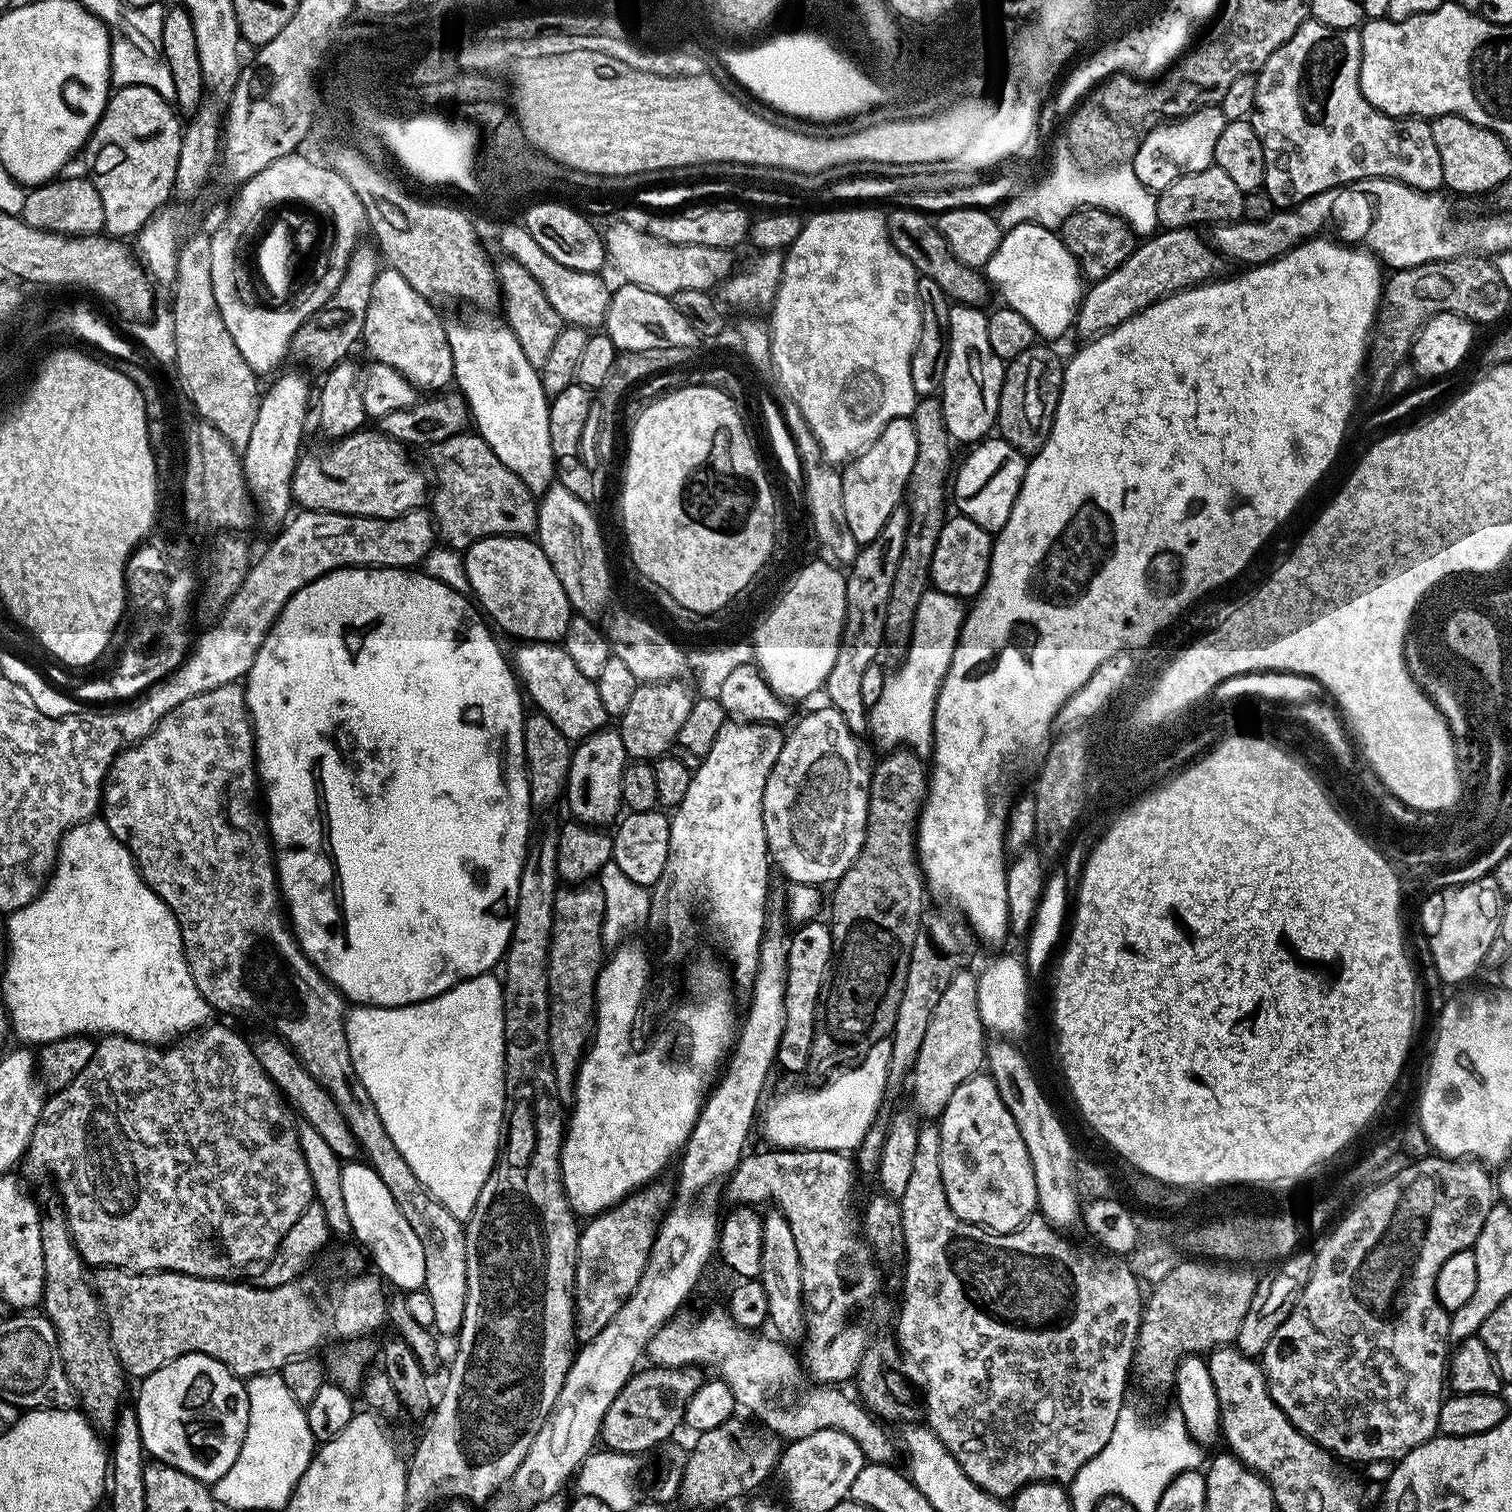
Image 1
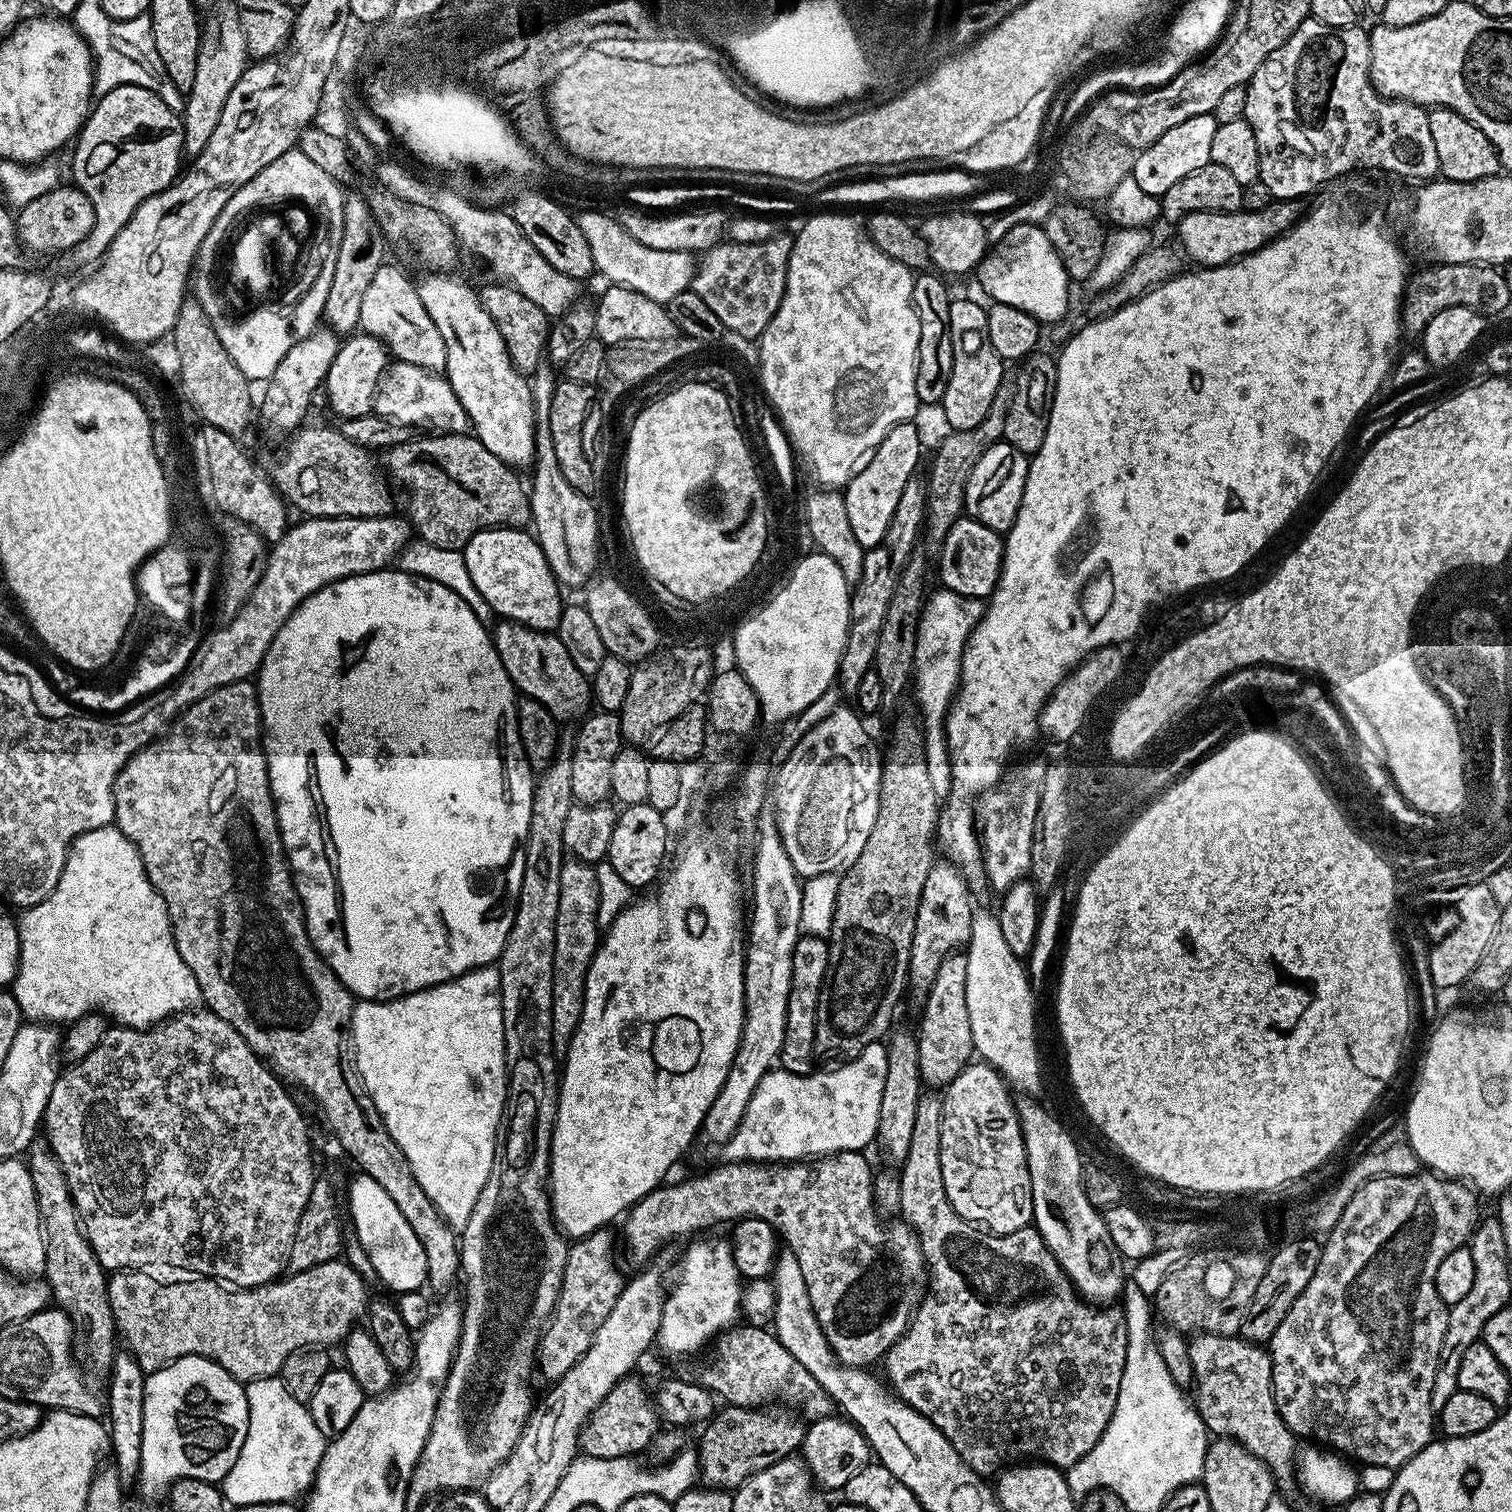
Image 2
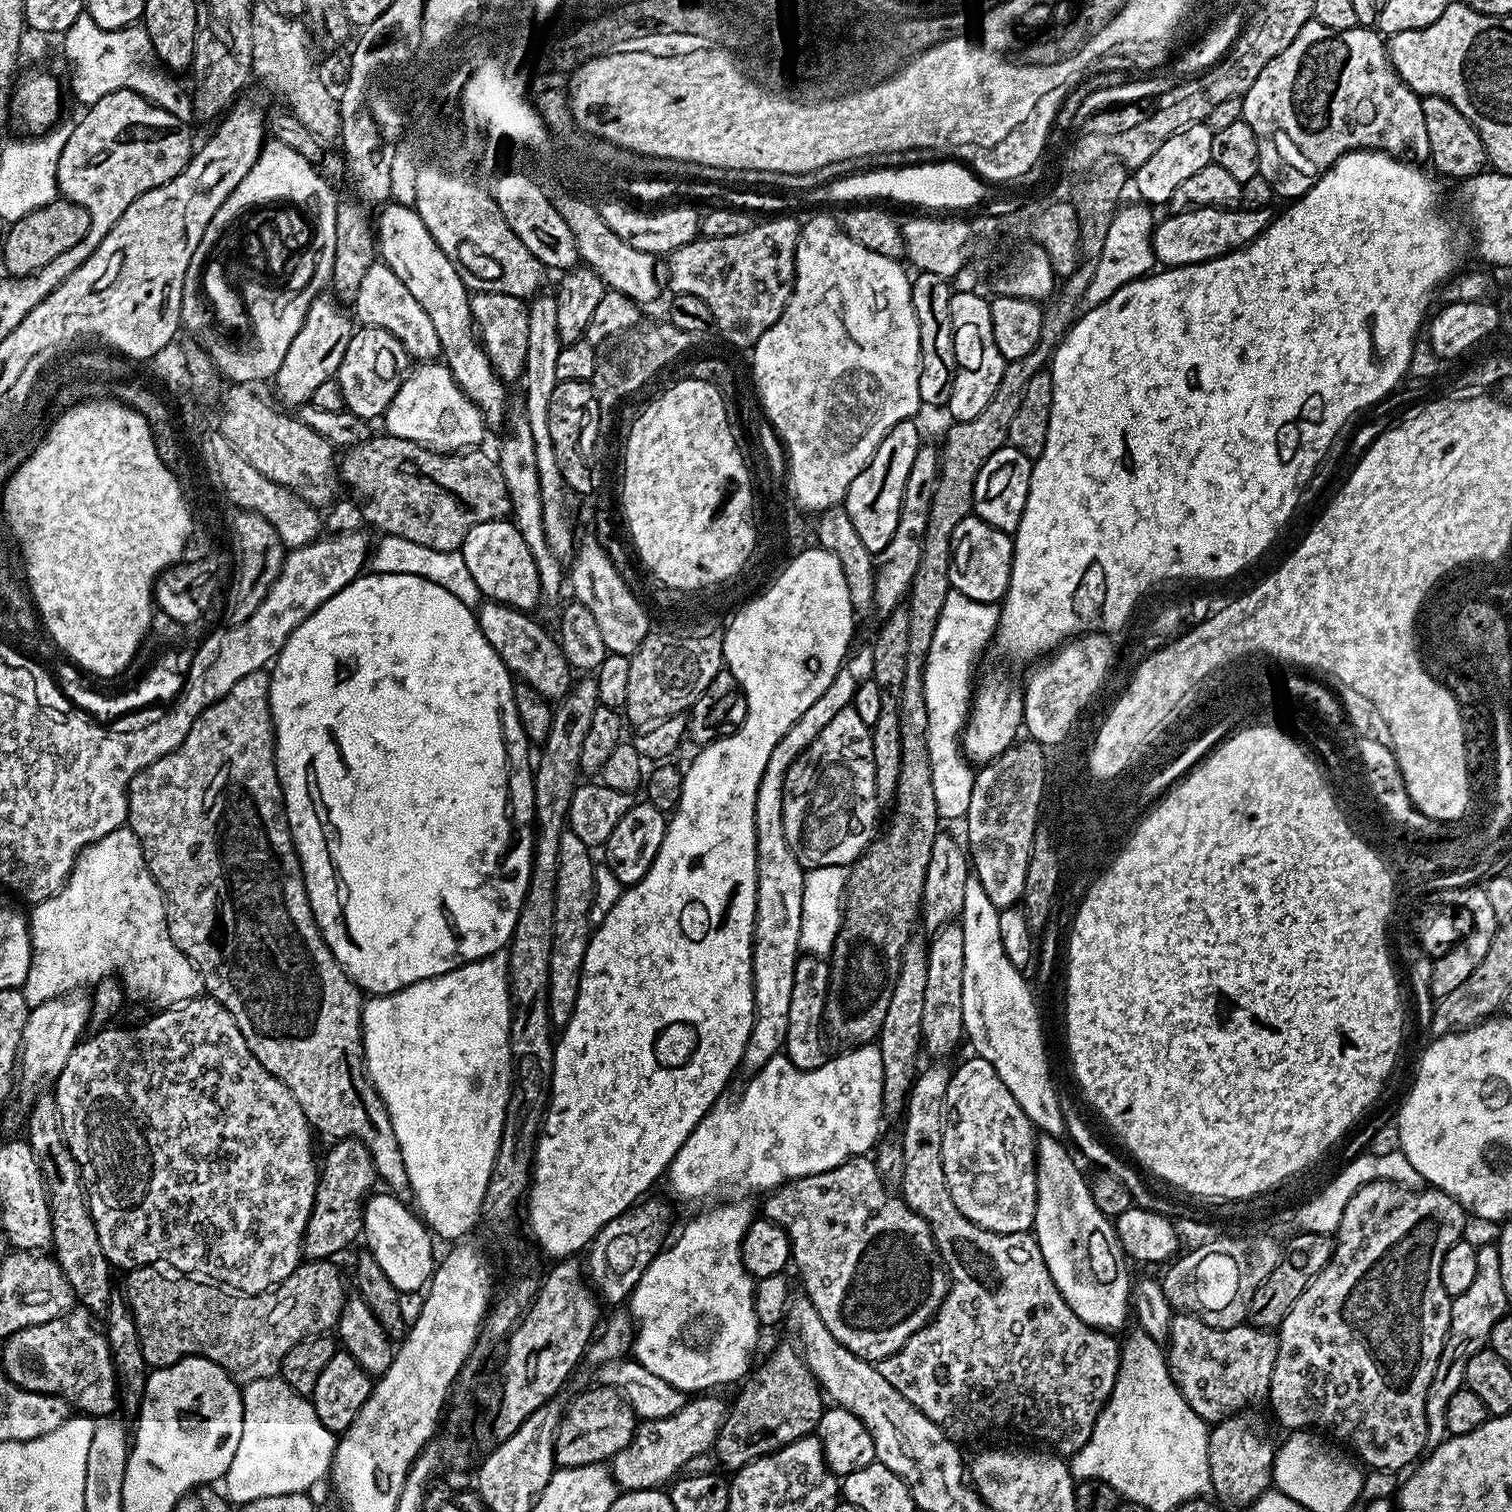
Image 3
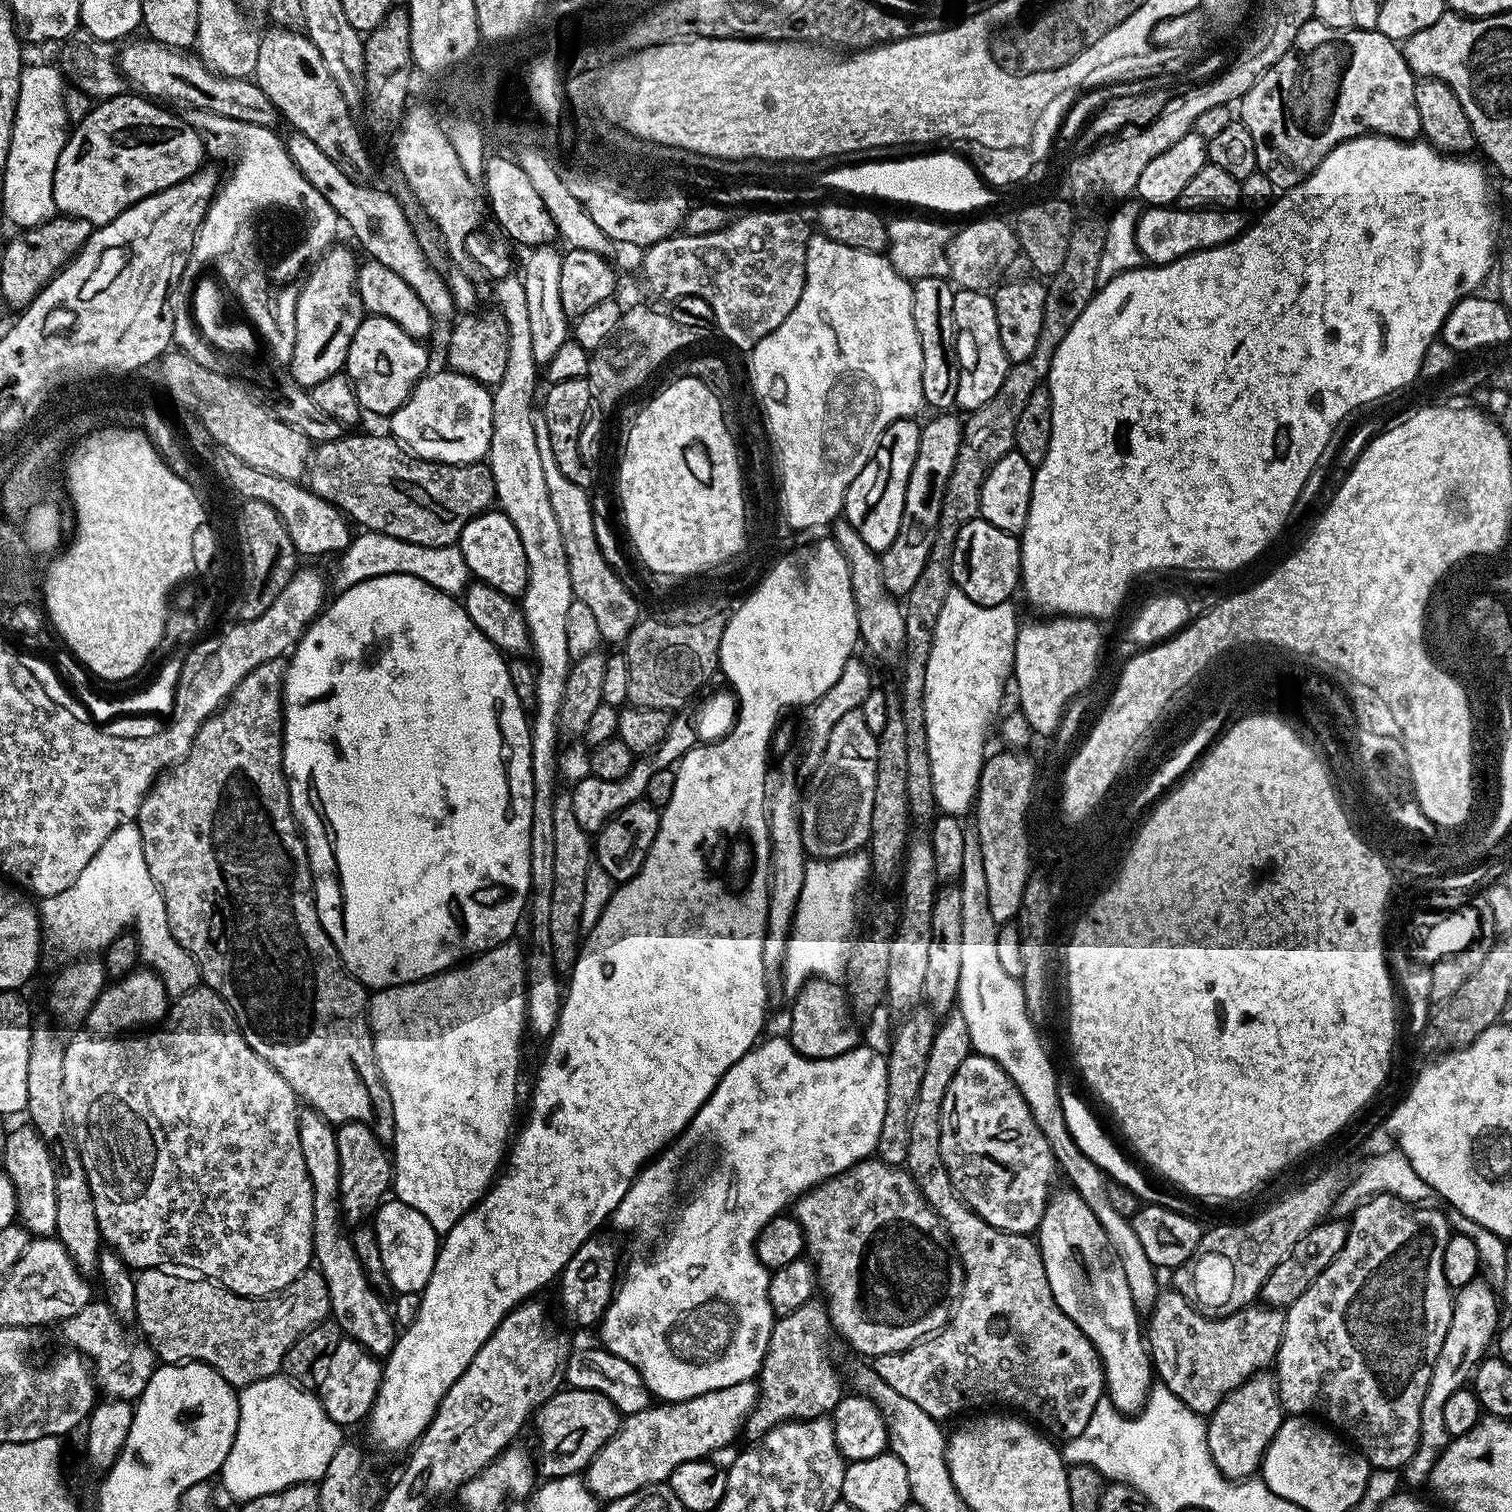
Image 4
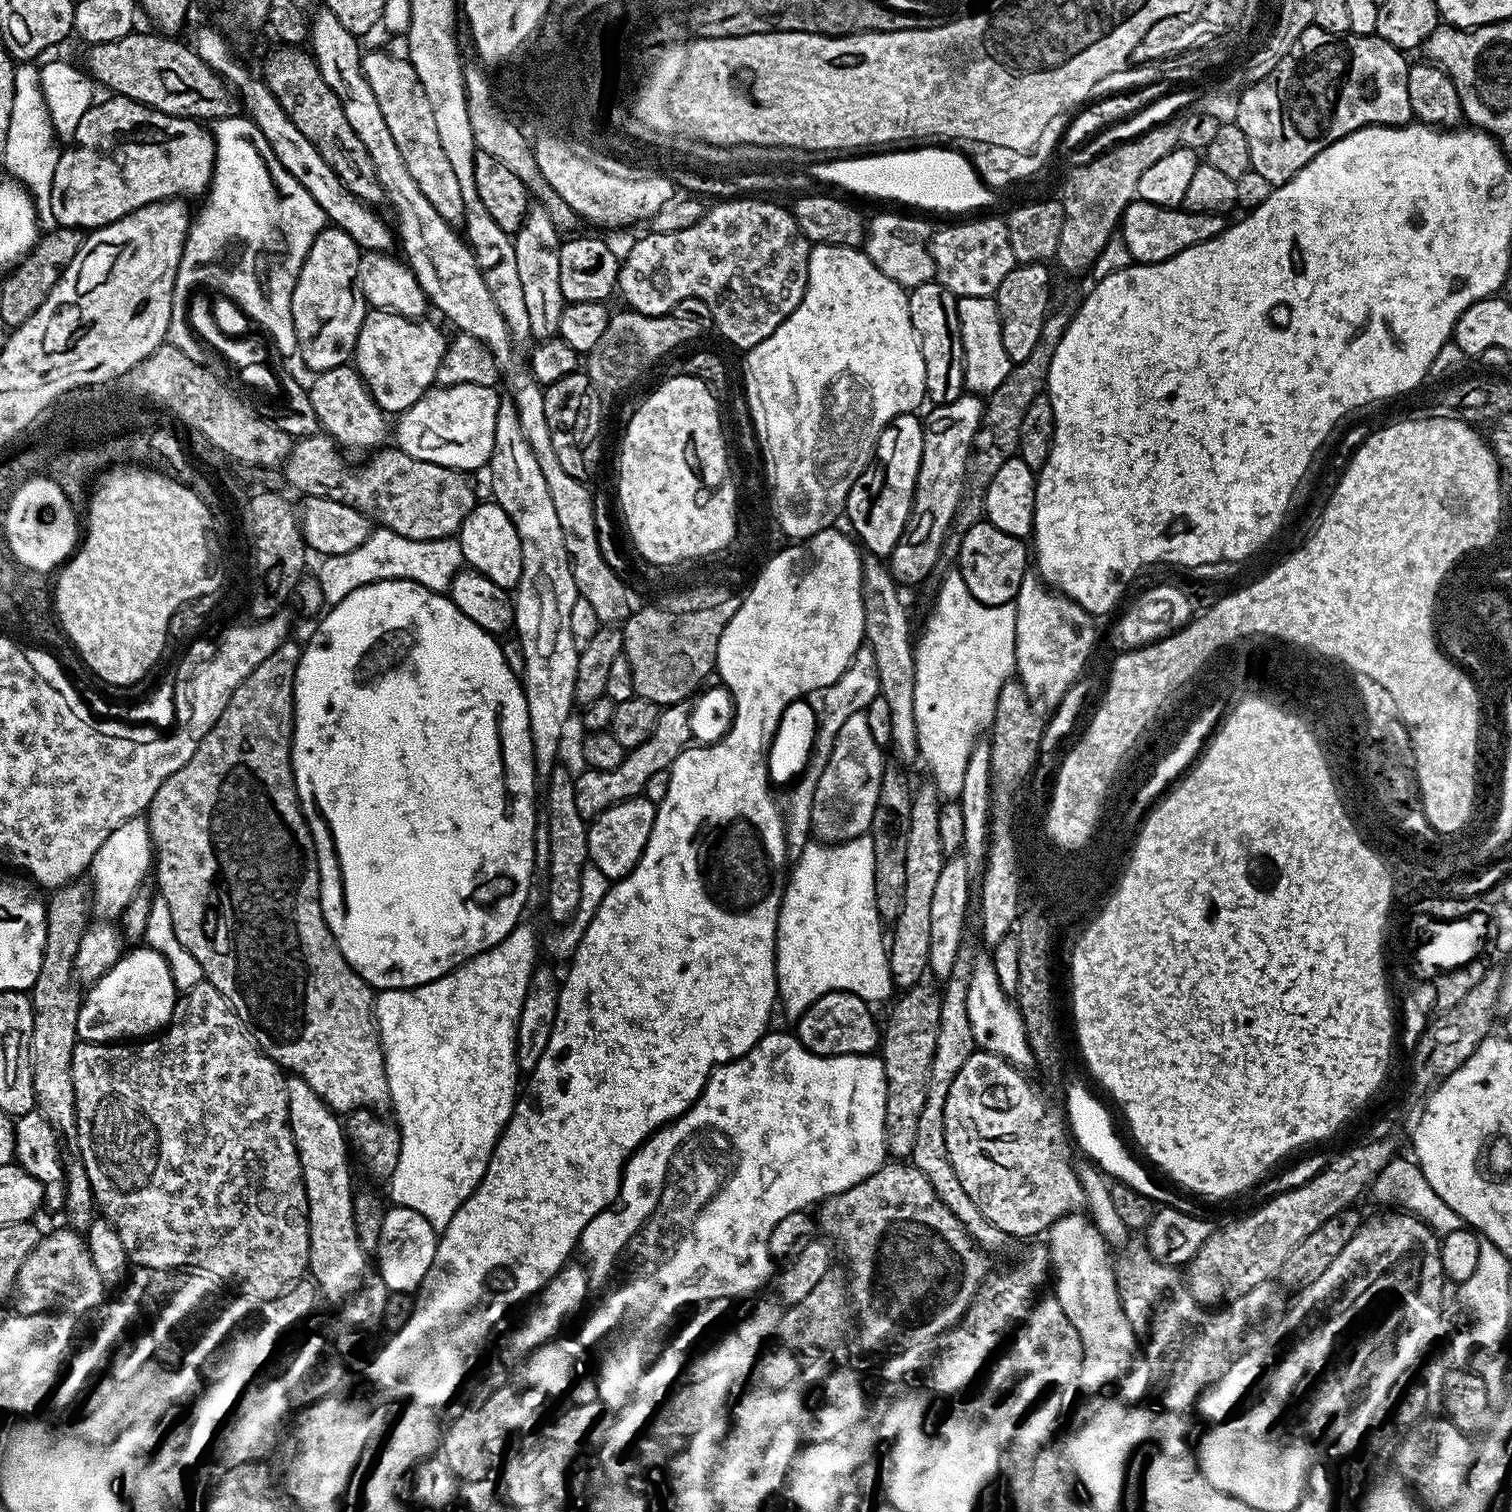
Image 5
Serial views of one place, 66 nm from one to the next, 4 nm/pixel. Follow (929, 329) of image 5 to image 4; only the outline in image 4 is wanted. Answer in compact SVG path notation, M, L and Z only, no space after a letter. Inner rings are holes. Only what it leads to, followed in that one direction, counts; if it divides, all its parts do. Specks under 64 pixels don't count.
M945 277L922 278L912 284L914 326L922 342L922 394L932 410L948 410L955 405L958 394L960 365L956 359L956 319L954 318L953 285Z

